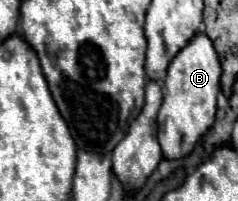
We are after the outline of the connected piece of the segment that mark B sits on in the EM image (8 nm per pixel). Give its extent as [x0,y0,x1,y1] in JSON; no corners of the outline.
[158,34,220,160]

